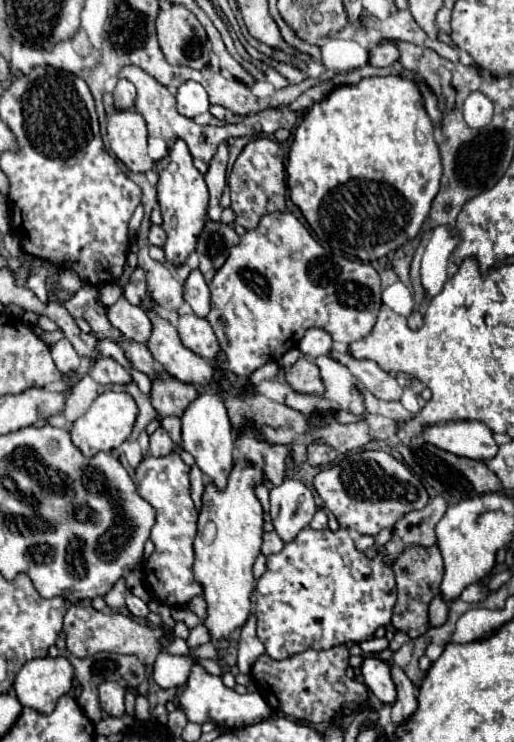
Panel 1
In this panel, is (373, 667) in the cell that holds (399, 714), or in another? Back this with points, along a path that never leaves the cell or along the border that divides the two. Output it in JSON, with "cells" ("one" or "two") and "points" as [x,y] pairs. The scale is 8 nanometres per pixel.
{"cells":"two","points":[[389,662],[391,669],[391,678],[394,682],[394,685],[396,686],[397,691],[396,700],[392,704]]}

